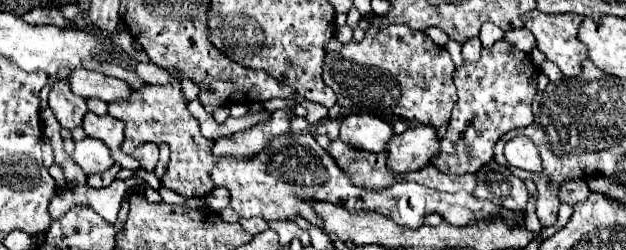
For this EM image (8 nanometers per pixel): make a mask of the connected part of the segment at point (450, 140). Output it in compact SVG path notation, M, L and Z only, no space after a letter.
M504 38L490 48L482 48L478 62L456 68L458 102L452 110L446 136L440 142L438 154L430 158L442 174L476 174L484 164L494 160L494 144L510 130L532 124L532 98L536 94L536 80L540 68L532 58L506 42Z

